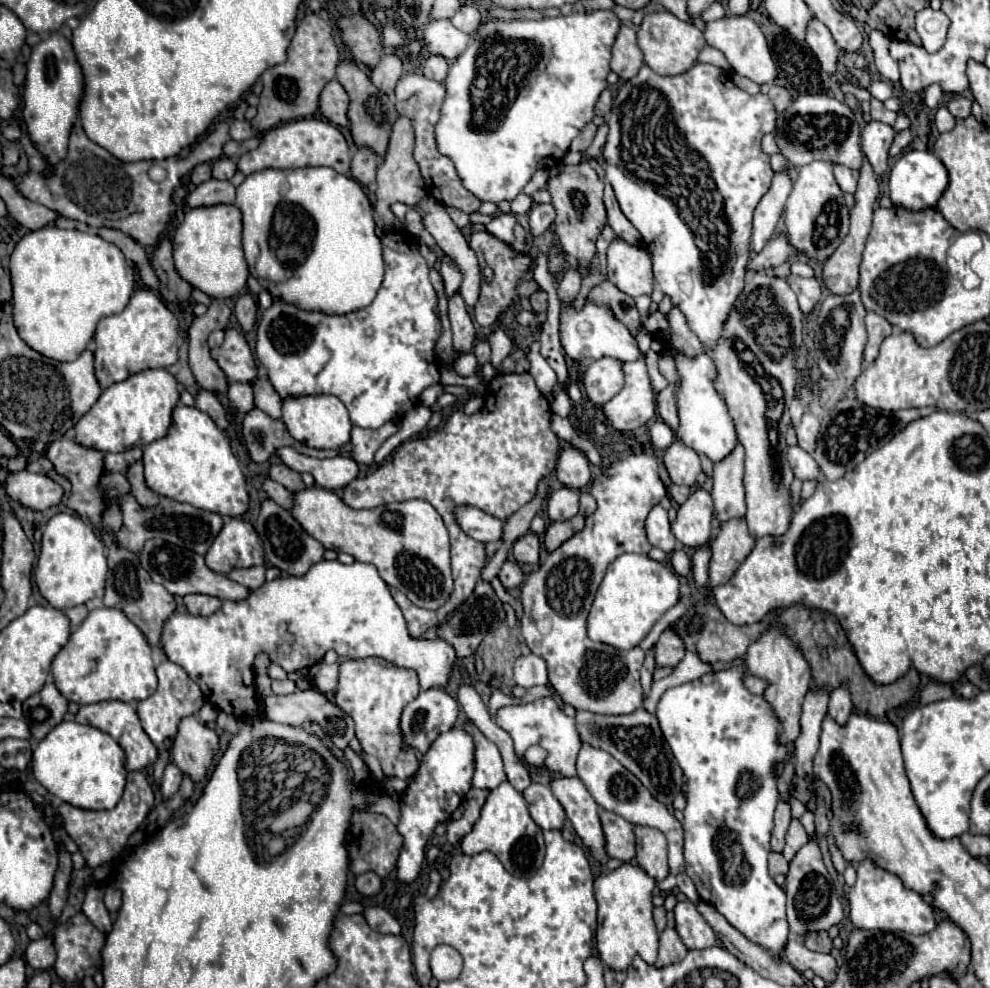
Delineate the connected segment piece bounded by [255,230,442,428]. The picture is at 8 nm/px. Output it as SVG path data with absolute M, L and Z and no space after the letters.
M394 230L394 232L384 232L380 236L382 240L382 258L384 258L384 282L376 294L376 298L372 300L372 304L360 308L360 310L354 310L350 314L342 314L342 316L336 316L336 314L324 314L324 312L308 312L308 310L302 310L294 304L288 304L284 300L276 300L264 314L262 314L262 320L257 325L257 336L255 354L258 362L262 366L268 368L268 378L274 386L274 390L282 396L282 398L288 398L288 396L306 396L306 394L332 394L332 396L338 396L344 406L348 408L350 412L350 420L354 426L360 426L360 428L380 428L384 422L398 422L404 418L404 414L414 408L418 404L418 398L422 394L424 388L432 386L432 384L438 384L440 382L440 368L436 364L436 342L442 334L442 324L440 324L440 318L438 318L438 312L436 312L436 306L438 306L438 298L436 298L436 292L430 284L430 278L428 278L428 266L426 266L426 260L422 258L422 254L418 252L418 240L408 234L408 232L402 232L402 230Z

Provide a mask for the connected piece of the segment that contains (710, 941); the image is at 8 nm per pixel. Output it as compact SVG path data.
M684 900L674 908L674 928L688 950L702 950L718 944L718 938L698 908Z

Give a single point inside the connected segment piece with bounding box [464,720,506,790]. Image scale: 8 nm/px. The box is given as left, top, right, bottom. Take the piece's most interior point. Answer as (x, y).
(489, 773)

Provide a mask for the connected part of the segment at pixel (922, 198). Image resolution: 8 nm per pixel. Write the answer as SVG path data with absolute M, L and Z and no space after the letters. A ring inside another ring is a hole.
M910 150L906 152L890 172L890 198L896 206L904 206L908 210L924 210L928 206L936 206L940 196L948 186L948 172L940 158L932 152L924 150Z

